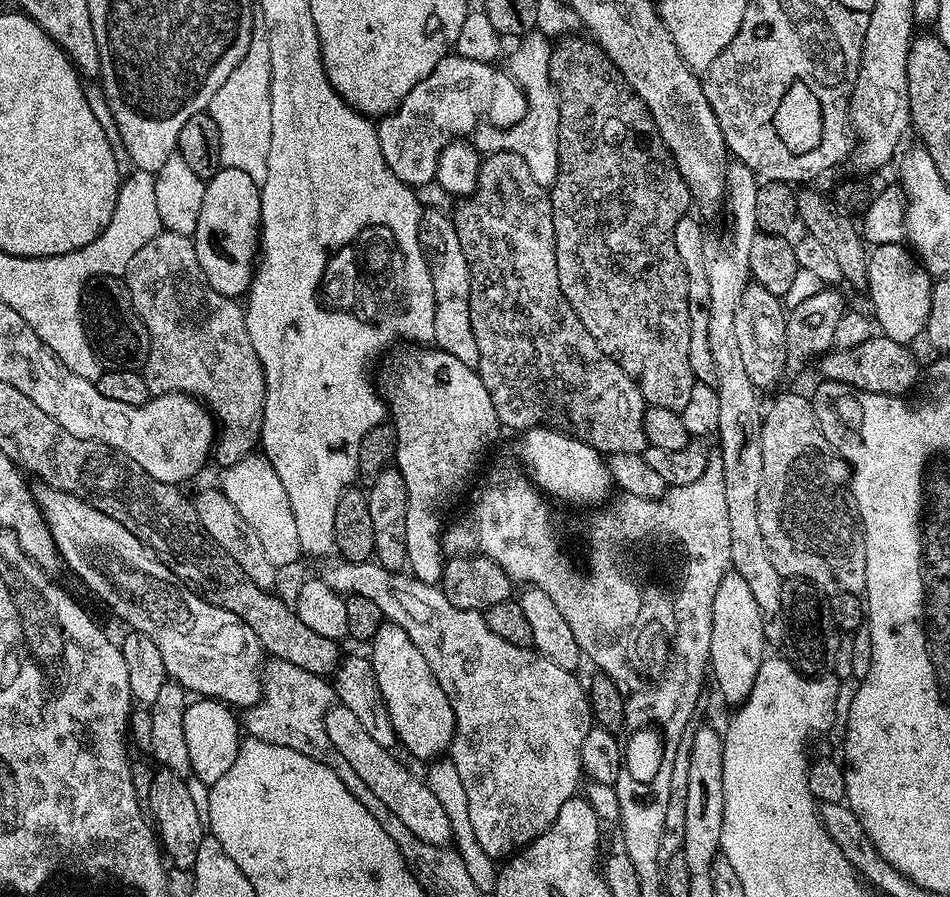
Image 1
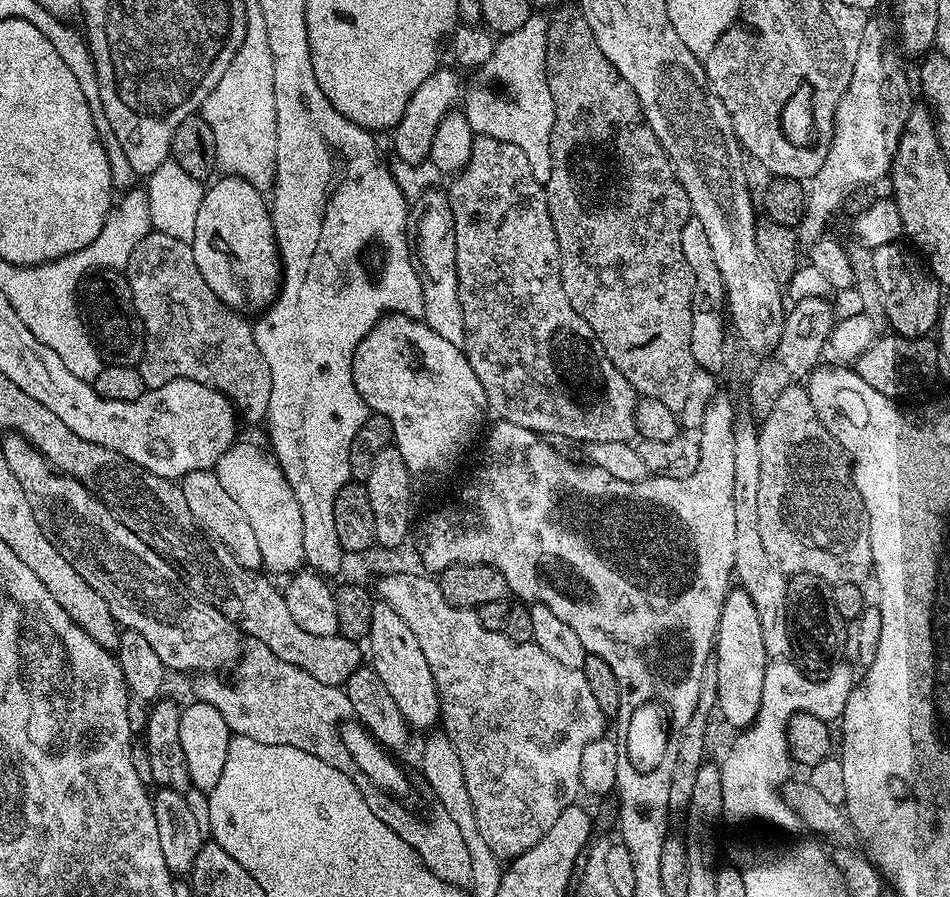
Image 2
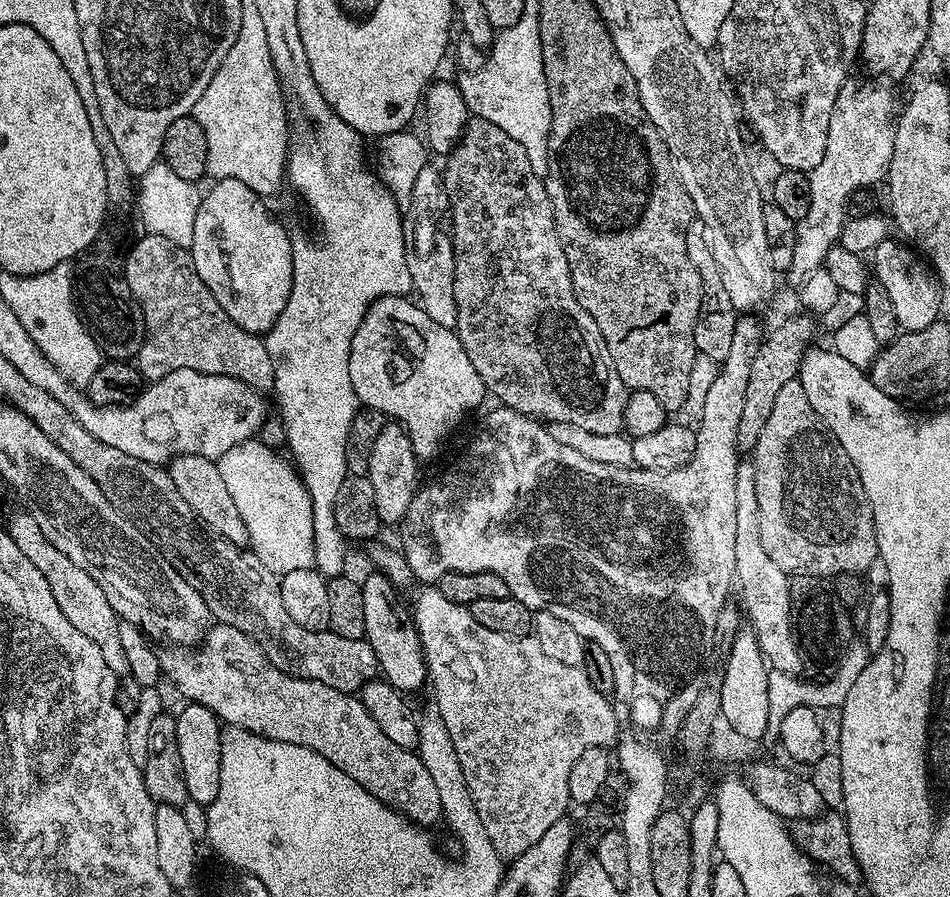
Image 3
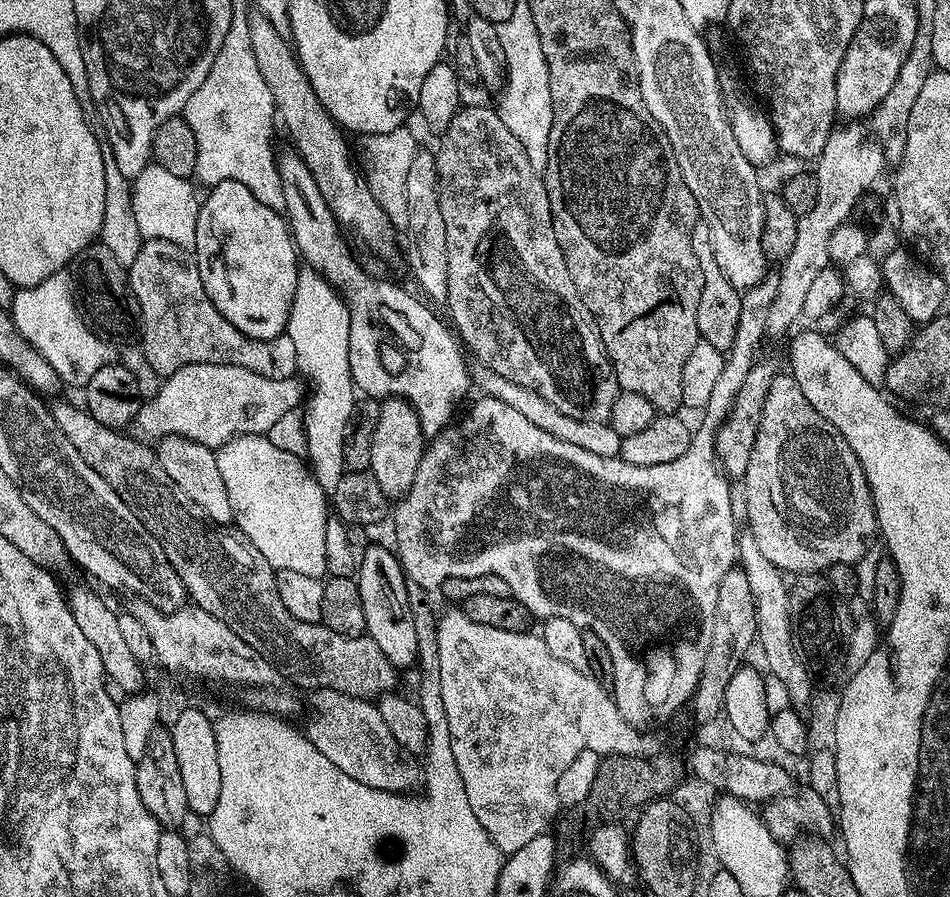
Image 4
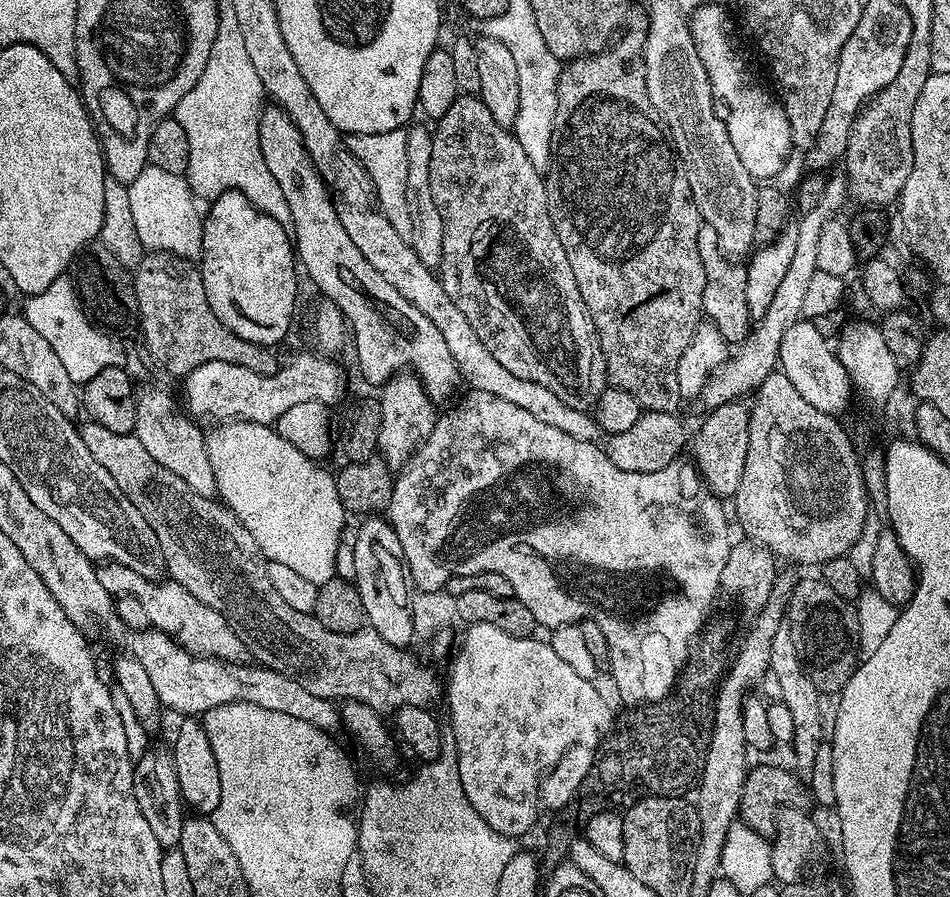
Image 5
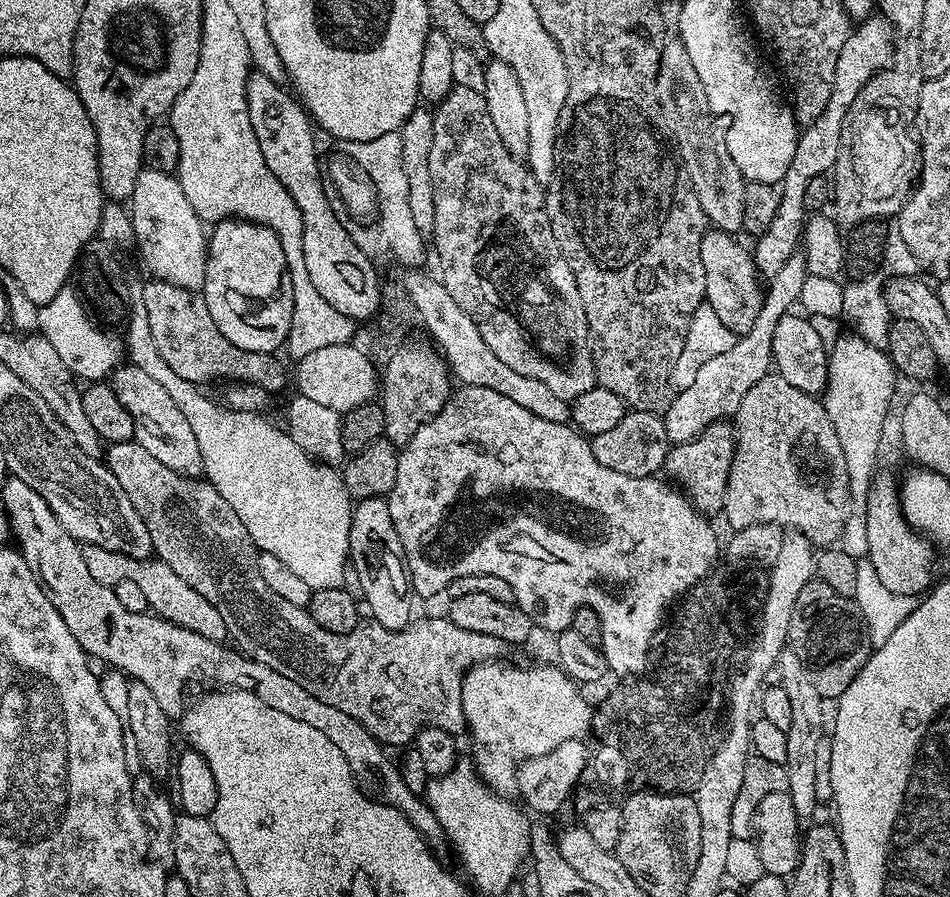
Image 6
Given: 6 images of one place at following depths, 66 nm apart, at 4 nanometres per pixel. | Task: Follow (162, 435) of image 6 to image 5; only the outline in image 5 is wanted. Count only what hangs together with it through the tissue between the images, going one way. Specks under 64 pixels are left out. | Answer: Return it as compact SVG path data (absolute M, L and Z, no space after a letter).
M140 388L136 394L136 430L135 436L150 453L150 458L158 466L166 466L170 474L178 474L190 490L203 496L216 496L214 469L210 466L210 454L206 454L206 432L199 423L193 422L187 415L175 416L172 413L172 400L160 388Z

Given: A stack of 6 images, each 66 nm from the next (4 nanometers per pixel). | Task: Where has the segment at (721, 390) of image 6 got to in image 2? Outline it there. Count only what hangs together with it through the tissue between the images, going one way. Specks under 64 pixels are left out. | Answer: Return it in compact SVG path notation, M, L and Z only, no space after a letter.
M869 15L866 30L862 30L862 46L858 46L854 74L850 74L850 86L846 94L842 94L834 114L834 134L826 162L822 162L822 170L806 184L804 216L798 225L798 240L804 246L811 246L827 233L824 231L832 215L843 209L844 196L850 194L850 190L875 185L875 180L883 176L885 179L891 173L906 118L914 107L914 88L908 85L908 76L900 65L901 53L894 43L893 21L876 15Z

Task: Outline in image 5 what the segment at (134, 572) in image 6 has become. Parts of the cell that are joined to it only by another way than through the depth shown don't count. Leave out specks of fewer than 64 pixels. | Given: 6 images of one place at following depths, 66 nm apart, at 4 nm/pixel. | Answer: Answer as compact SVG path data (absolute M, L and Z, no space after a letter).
M111 562L101 563L96 573L98 582L106 586L106 590L113 598L117 596L138 598L138 602L142 602L142 610L146 610L149 625L171 636L195 656L211 656L213 660L225 660L231 664L242 664L249 659L248 648L242 642L242 638L234 634L230 622L226 622L226 618L222 618L218 610L210 610L206 602L198 602L198 598L194 598L190 590L186 590L175 580L168 578L163 582L157 582L142 574L134 574L134 570L126 566Z

